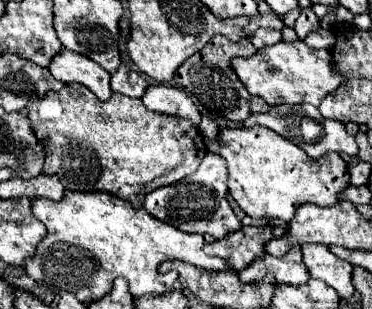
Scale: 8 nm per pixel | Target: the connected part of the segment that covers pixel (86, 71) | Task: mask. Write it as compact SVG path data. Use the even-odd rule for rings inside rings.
M59 52L53 58L53 64L49 64L49 72L63 84L79 82L87 86L99 100L109 100L109 96L113 96L111 74L105 72L97 62L77 52Z

